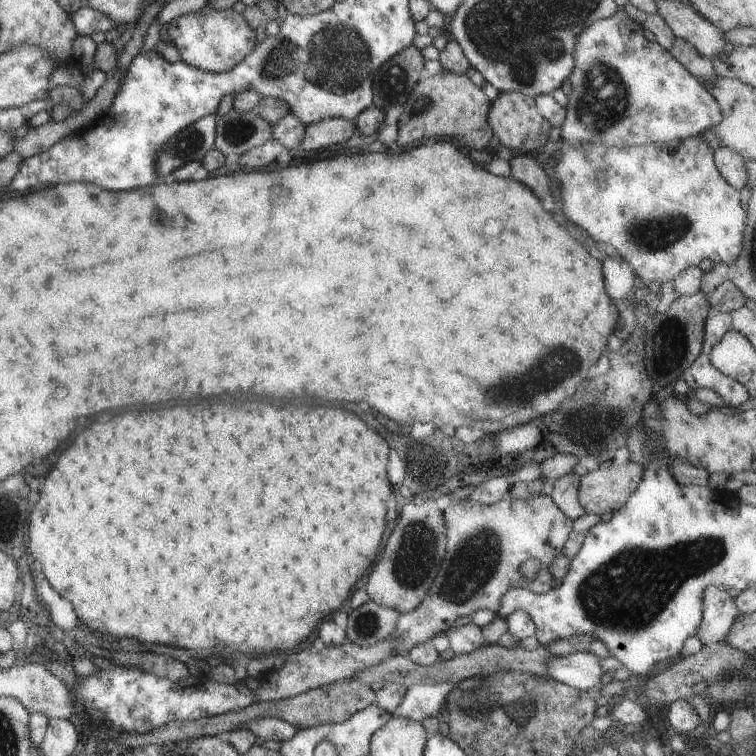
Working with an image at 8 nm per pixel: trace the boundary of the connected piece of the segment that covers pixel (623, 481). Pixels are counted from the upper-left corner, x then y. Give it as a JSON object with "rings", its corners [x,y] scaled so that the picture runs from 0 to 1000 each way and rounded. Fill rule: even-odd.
{"rings":[[[799,610],[767,630],[763,661],[774,680],[810,680],[832,659],[848,635],[849,615],[839,611],[816,615]]]}

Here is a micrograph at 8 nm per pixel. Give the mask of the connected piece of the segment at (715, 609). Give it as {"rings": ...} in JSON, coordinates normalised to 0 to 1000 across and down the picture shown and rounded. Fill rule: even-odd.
{"rings":[[[933,778],[930,783],[929,812],[919,841],[929,852],[956,848],[959,839],[970,820],[976,813],[976,807],[970,799],[970,791],[956,782],[956,778]]]}

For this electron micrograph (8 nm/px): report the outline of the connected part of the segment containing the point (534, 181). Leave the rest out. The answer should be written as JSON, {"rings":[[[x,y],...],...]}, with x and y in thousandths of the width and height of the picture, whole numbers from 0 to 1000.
{"rings":[[[679,204],[671,212],[676,220],[673,235],[694,243],[697,249],[702,249],[713,262],[724,259],[726,242],[730,241],[724,235],[724,230],[718,226],[718,221],[713,220],[706,209],[694,206],[694,204]]]}

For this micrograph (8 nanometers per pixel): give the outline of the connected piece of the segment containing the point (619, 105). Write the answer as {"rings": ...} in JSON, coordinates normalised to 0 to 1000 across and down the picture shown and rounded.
{"rings":[[[821,13],[813,15],[803,24],[782,29],[766,42],[755,66],[758,90],[751,101],[755,119],[749,127],[747,151],[741,167],[743,188],[753,193],[790,188],[813,196],[869,188],[893,196],[898,185],[911,180],[927,180],[935,169],[946,167],[954,159],[951,140],[930,116],[929,108],[914,101],[865,53],[856,53],[849,42],[848,33]]]}

